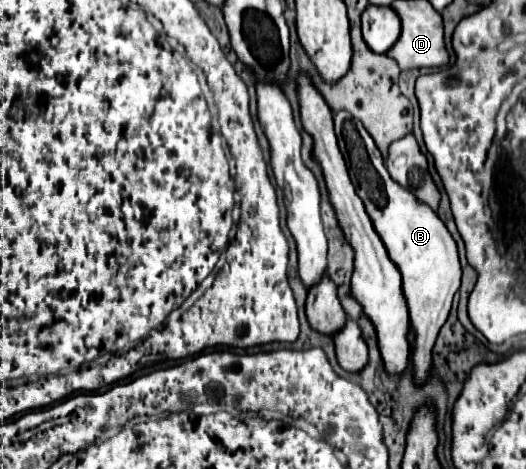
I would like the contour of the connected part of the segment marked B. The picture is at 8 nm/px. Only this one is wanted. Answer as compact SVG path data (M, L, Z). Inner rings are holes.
M338 112L334 116L334 128L354 188L358 190L358 196L362 198L366 212L370 214L374 228L378 230L388 250L390 260L398 266L402 274L402 290L410 310L410 324L416 334L412 360L414 368L418 370L418 384L422 384L432 364L434 342L442 324L448 318L452 298L460 288L462 270L458 262L456 242L444 222L428 206L422 206L406 188L398 186L390 178L380 150L376 148L372 136L366 132L362 122L350 118L350 114L346 112Z

